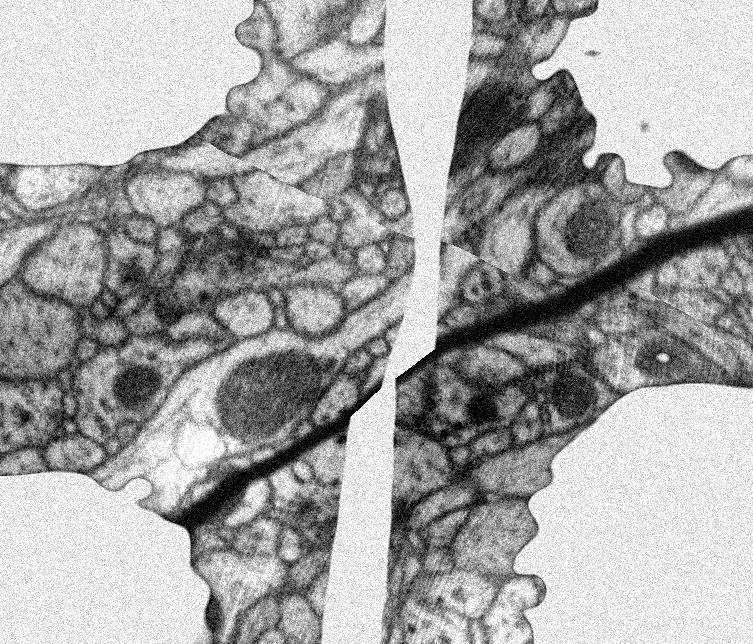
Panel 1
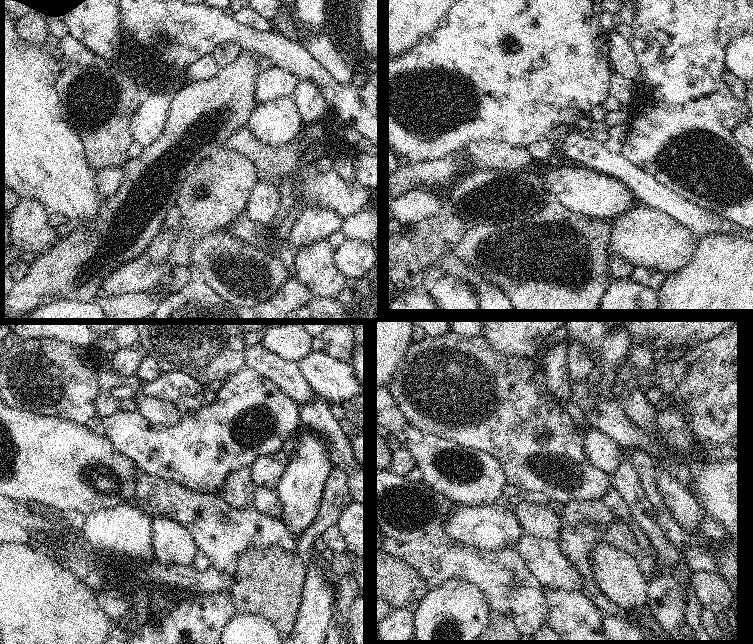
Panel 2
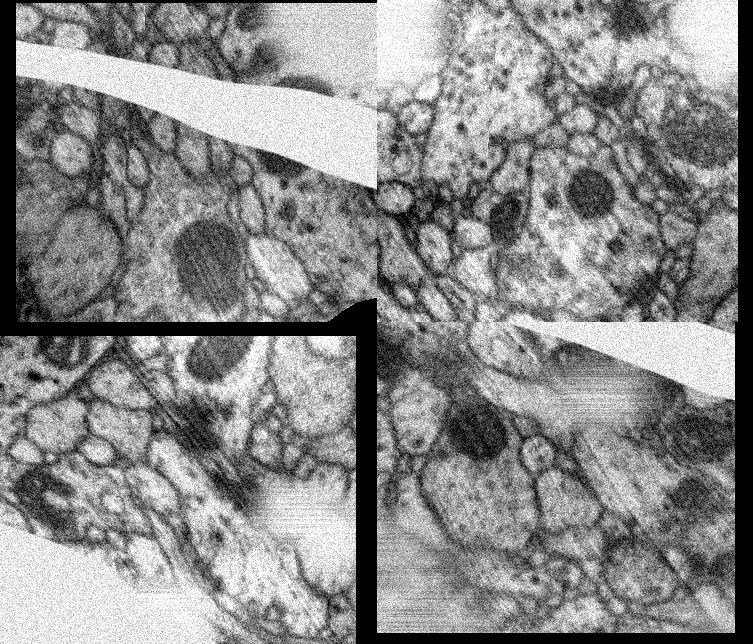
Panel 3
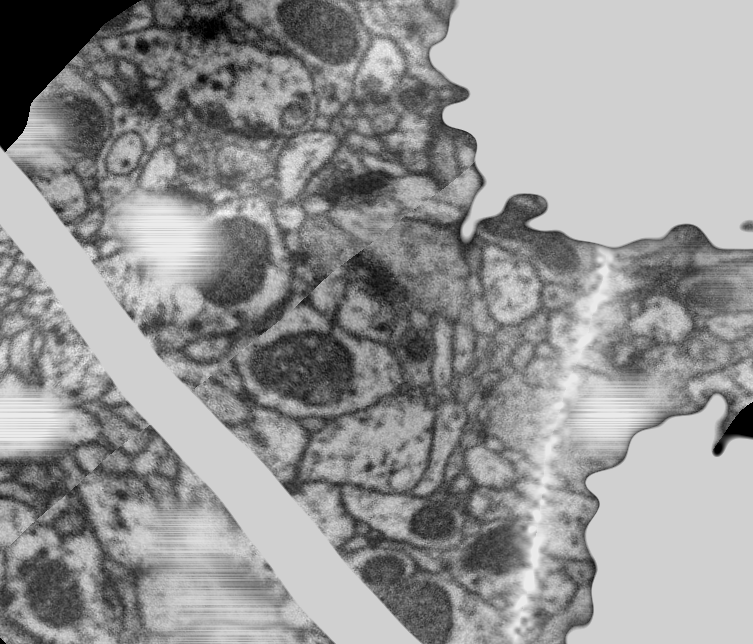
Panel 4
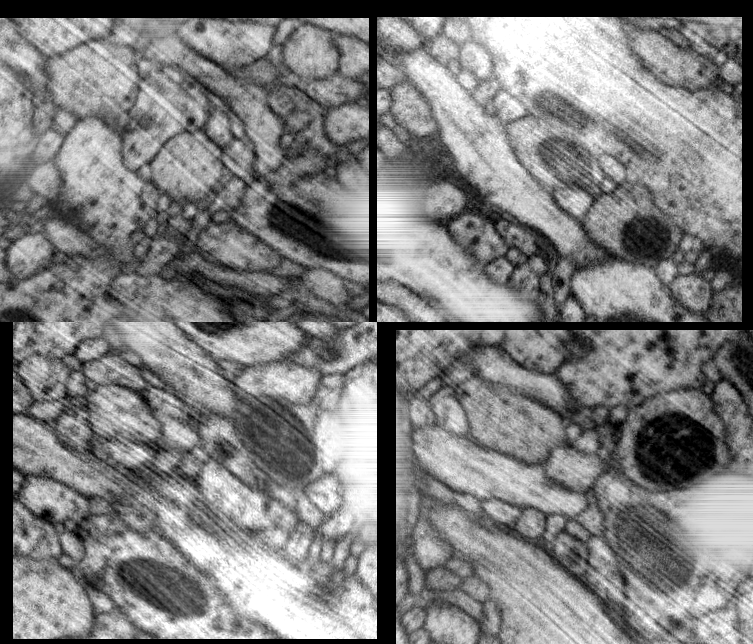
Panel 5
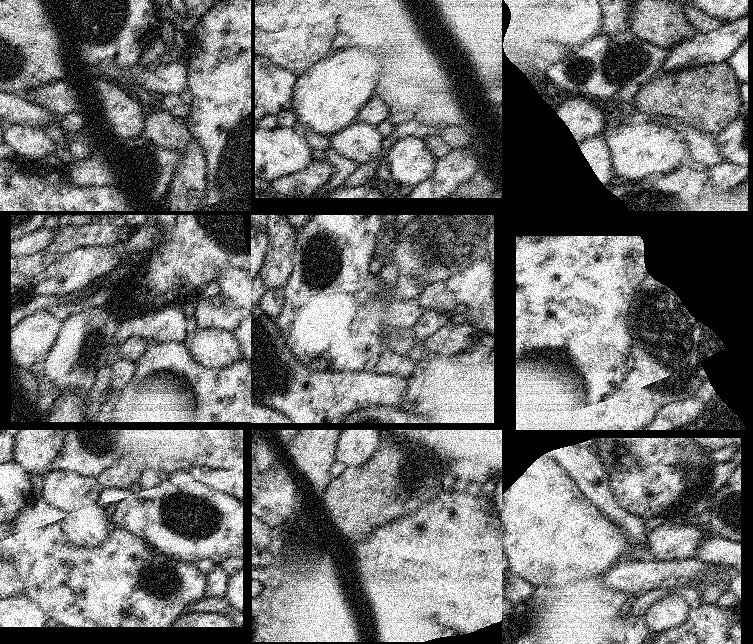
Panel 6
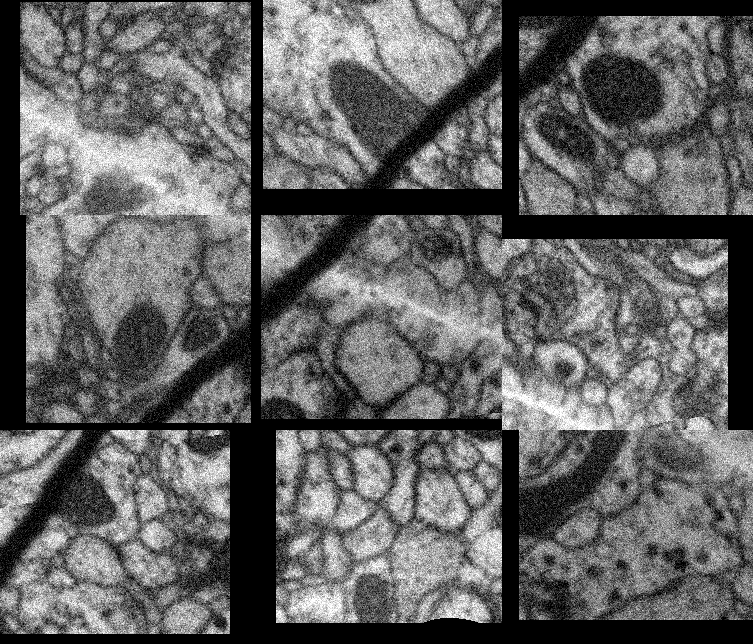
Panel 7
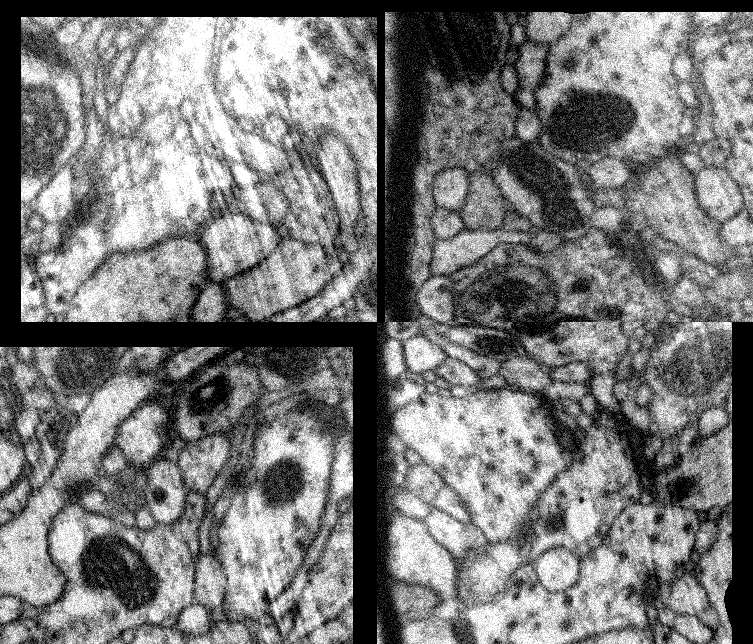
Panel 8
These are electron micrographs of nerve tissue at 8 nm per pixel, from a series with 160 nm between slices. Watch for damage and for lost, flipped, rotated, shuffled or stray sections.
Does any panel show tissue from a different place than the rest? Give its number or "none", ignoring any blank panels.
4

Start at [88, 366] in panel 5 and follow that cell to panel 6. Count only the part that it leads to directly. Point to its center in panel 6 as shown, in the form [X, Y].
[68, 491]

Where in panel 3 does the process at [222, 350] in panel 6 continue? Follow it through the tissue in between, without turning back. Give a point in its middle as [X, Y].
[250, 215]

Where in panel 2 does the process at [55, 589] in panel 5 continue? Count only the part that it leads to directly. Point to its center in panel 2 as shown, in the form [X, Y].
[722, 289]

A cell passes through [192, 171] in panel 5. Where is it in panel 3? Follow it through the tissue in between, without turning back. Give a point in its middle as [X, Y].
[563, 499]

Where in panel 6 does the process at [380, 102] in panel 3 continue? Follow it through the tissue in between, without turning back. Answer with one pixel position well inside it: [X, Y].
[656, 19]

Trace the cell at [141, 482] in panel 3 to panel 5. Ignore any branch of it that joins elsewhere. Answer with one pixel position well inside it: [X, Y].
[177, 428]

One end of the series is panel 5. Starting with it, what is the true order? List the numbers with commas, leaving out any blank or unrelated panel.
5, 1, 2, 6, 7, 8, 3

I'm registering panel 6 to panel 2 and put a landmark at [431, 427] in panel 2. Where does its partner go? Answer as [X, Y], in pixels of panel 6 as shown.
[235, 513]

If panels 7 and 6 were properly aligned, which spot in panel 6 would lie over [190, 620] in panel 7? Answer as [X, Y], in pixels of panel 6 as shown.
[8, 585]

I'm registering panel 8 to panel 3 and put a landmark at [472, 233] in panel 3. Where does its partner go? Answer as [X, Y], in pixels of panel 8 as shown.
[445, 359]

